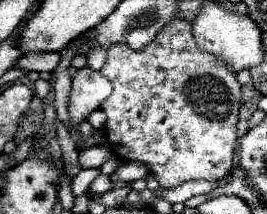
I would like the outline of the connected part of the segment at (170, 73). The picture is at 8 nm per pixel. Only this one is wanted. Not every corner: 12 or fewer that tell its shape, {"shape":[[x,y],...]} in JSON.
{"shape":[[188,20],[110,46],[120,160],[162,188],[234,162],[240,84]]}

